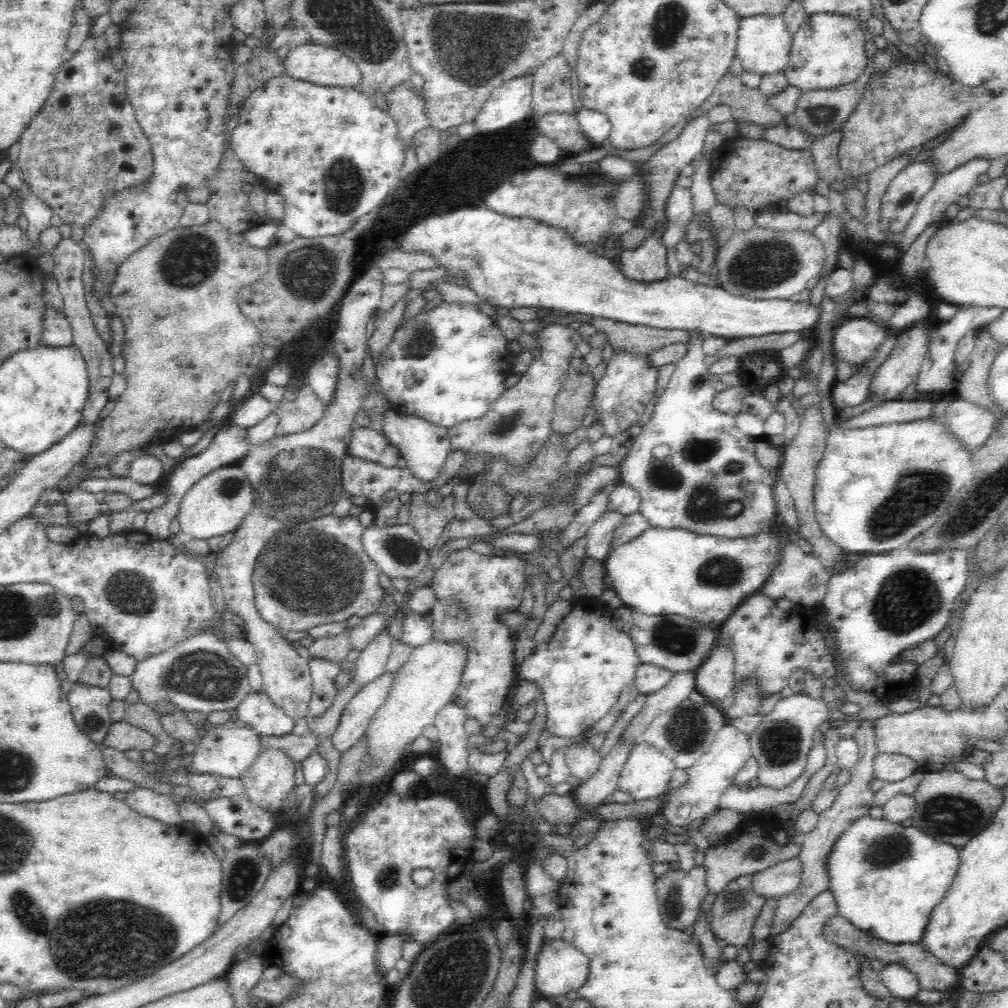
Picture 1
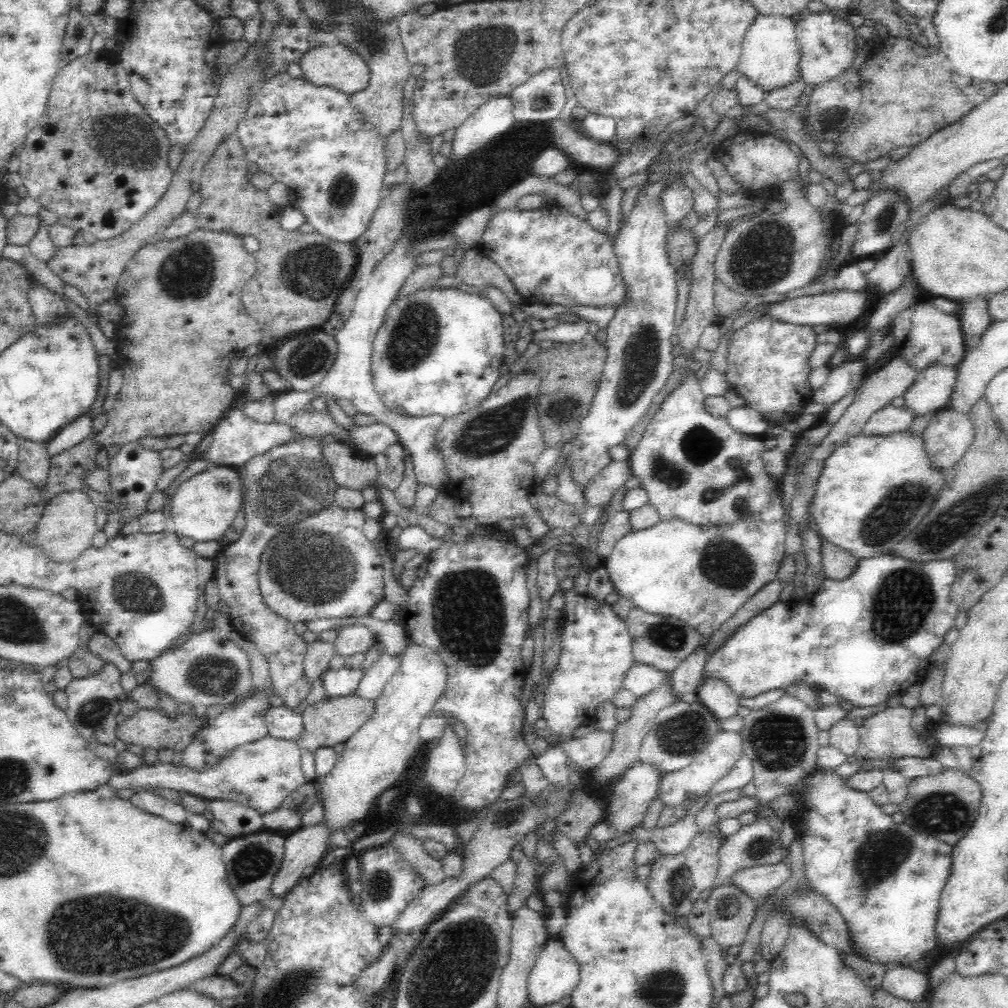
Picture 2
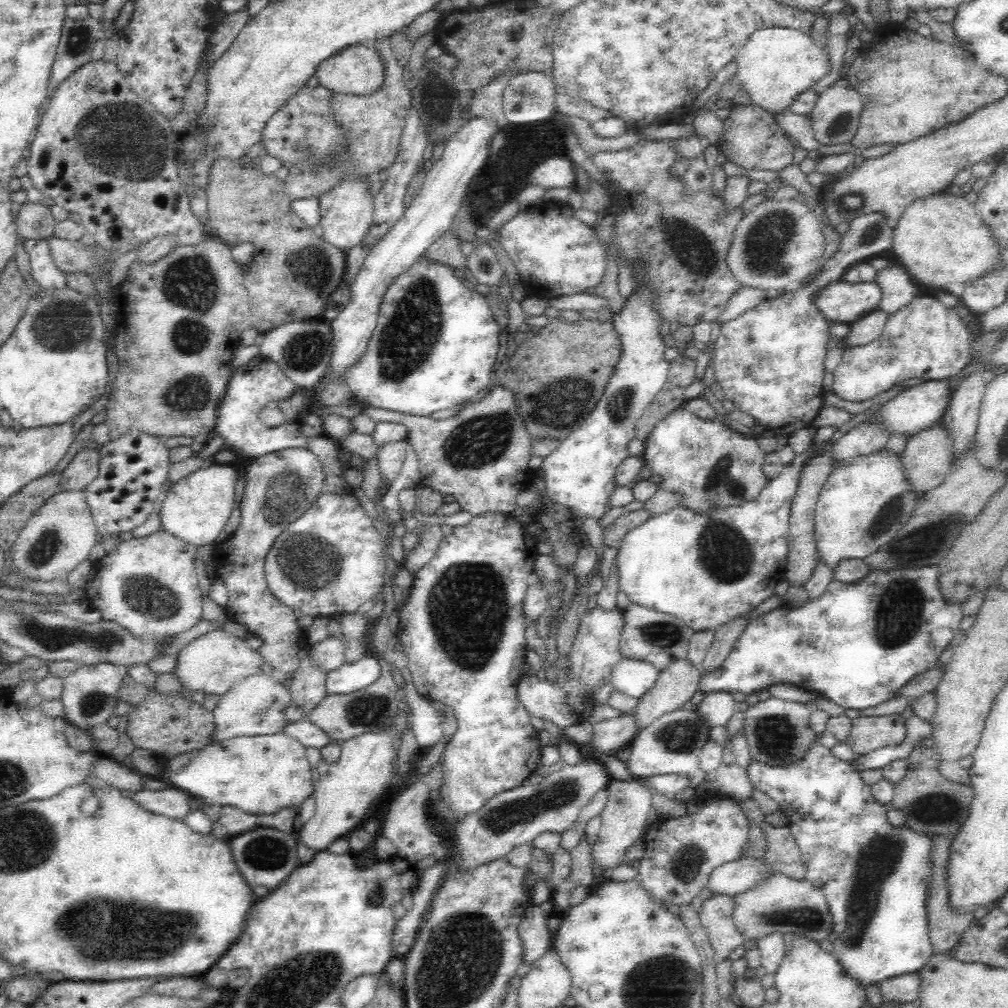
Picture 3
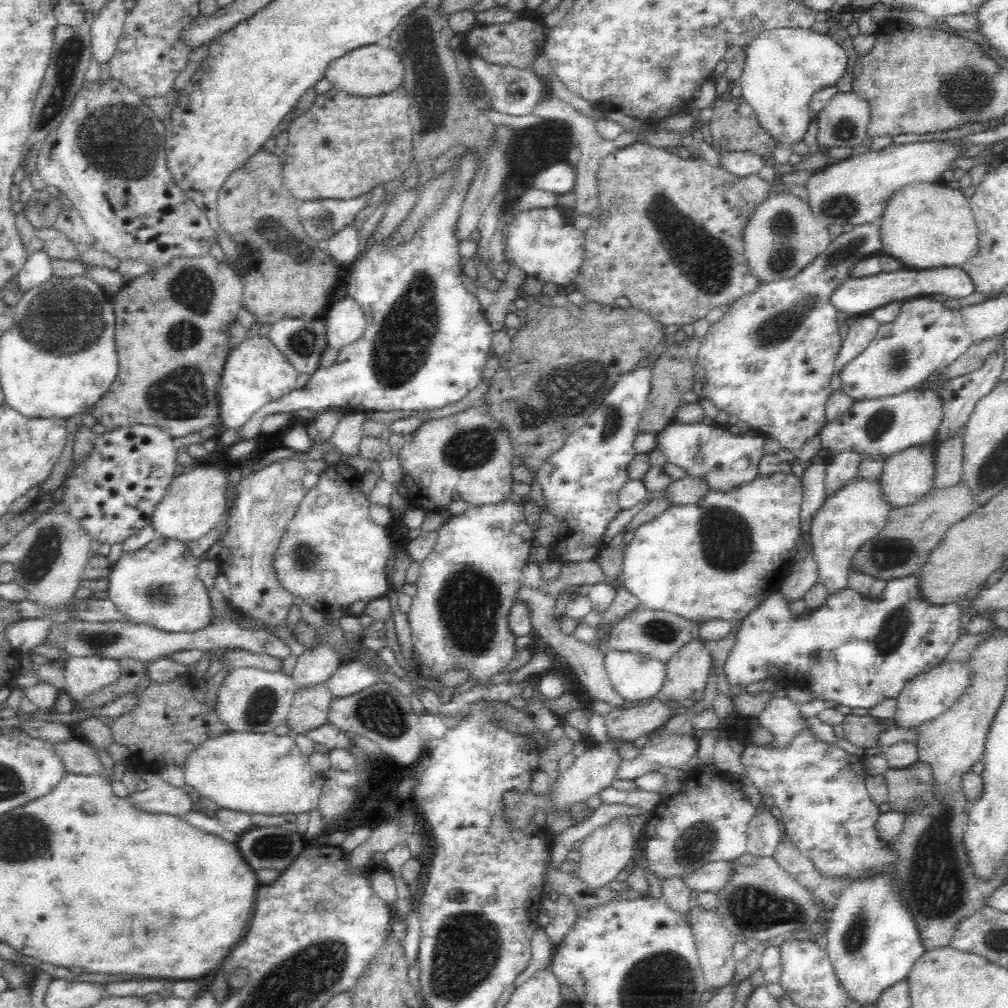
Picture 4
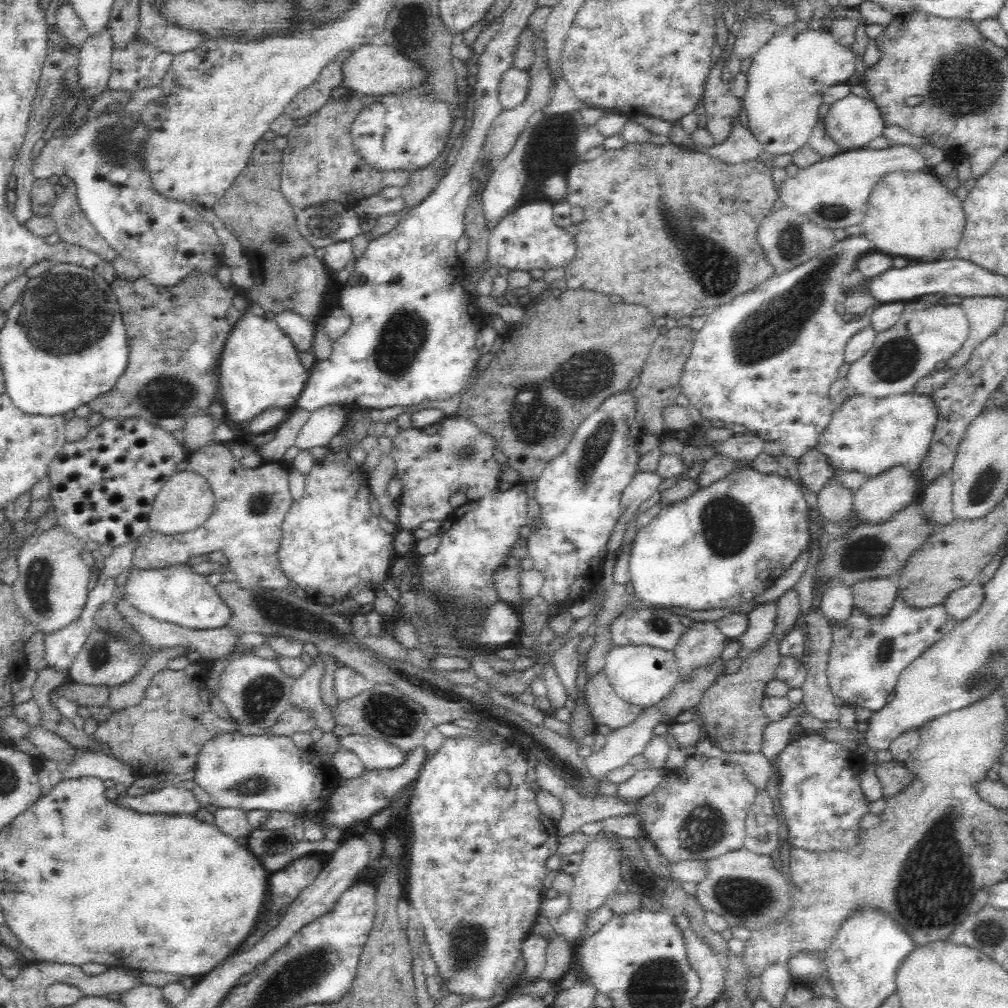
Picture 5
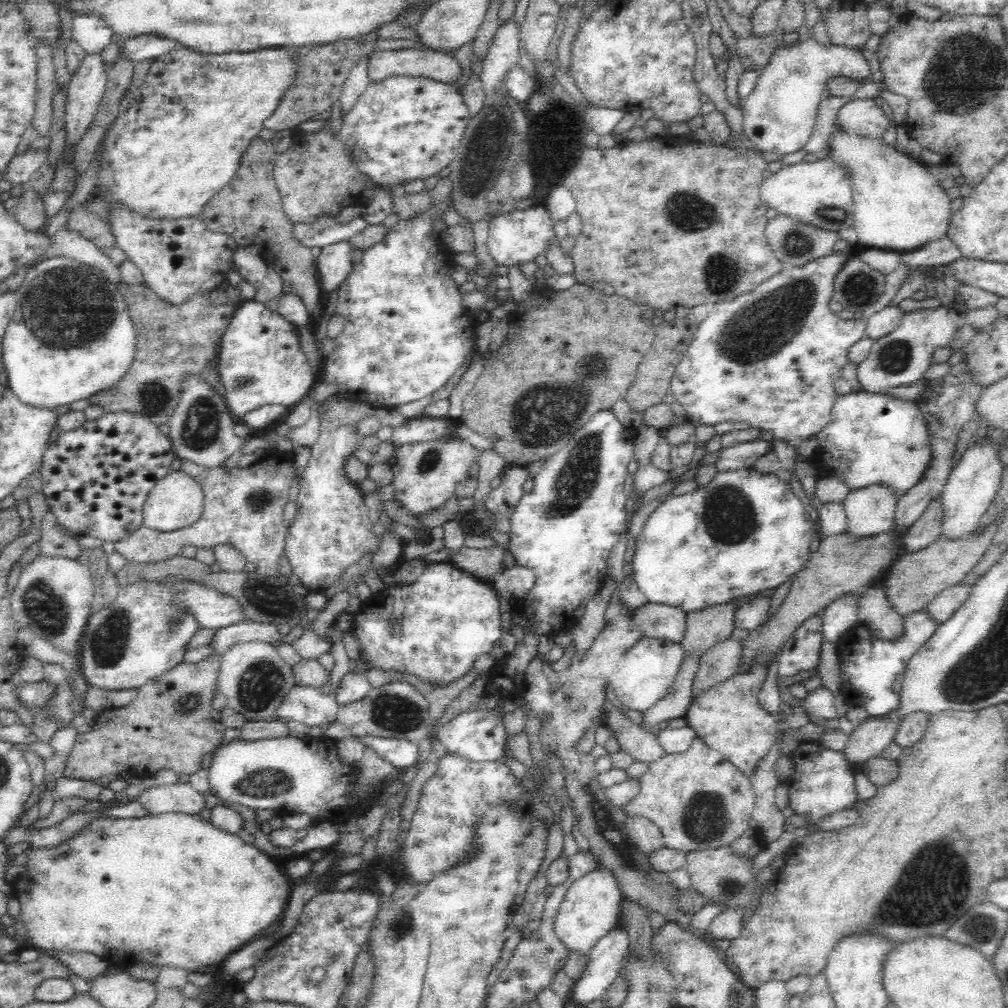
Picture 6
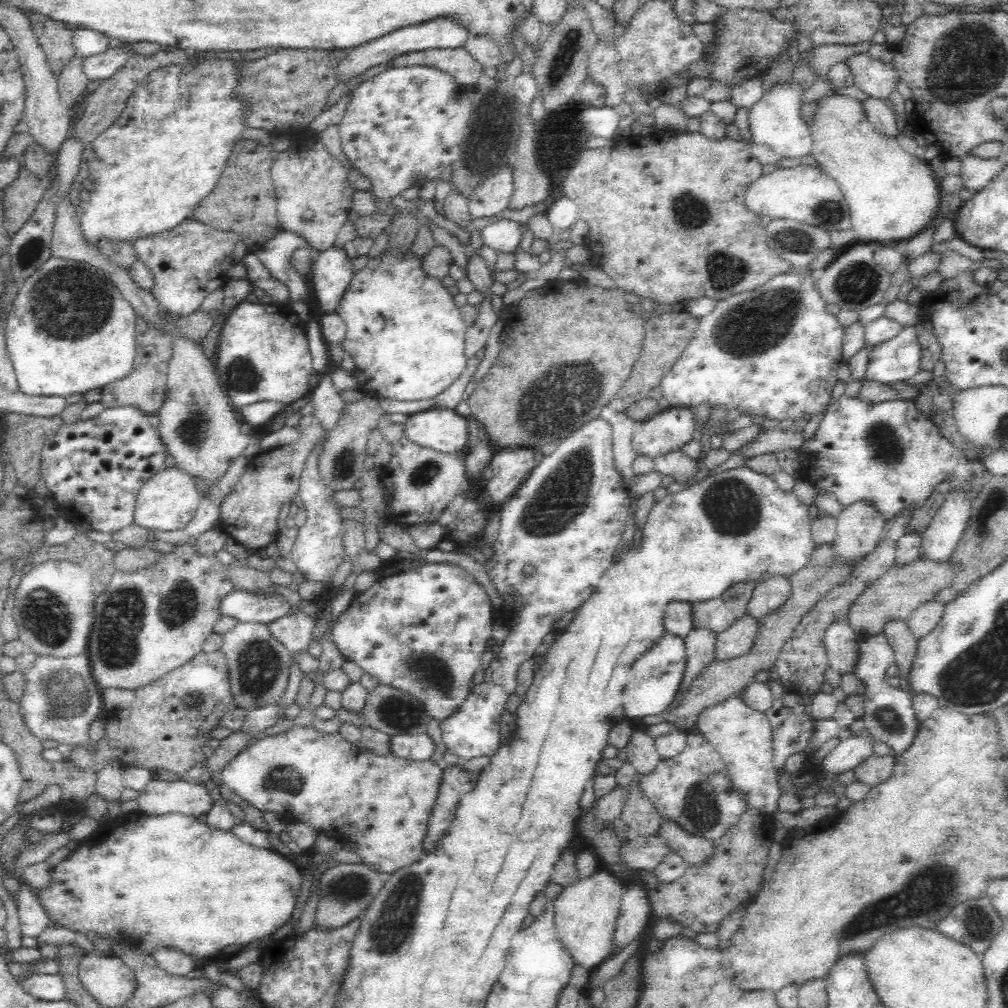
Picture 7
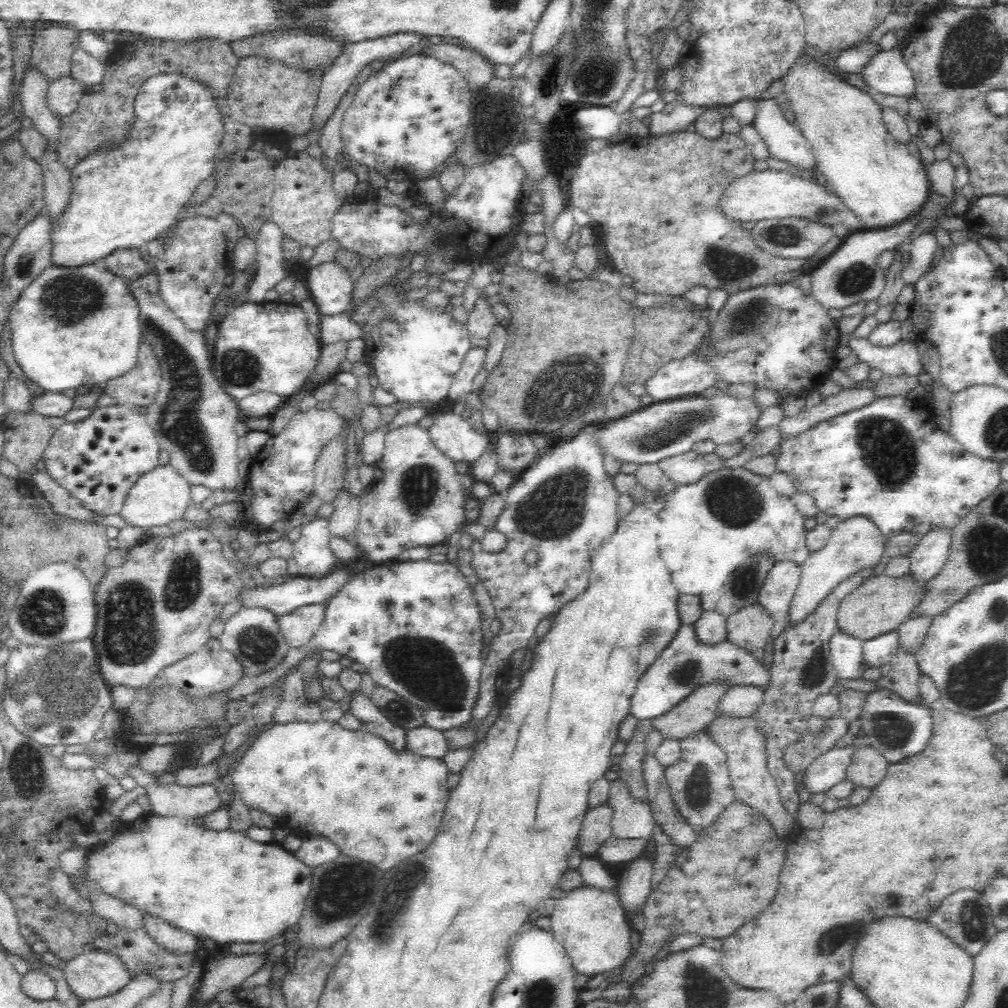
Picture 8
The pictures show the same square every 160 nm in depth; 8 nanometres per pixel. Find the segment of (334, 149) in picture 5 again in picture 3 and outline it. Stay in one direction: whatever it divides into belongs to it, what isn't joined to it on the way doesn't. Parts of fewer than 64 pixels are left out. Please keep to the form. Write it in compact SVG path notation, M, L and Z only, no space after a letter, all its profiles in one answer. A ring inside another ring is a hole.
M378 40L374 45L383 54L386 61L386 80L380 90L369 95L358 96L333 92L328 99L329 117L337 132L339 132L339 159L324 155L316 157L316 153L306 147L305 151L290 166L284 178L286 194L294 199L324 196L332 192L338 184L351 178L364 180L376 177L378 172L384 172L394 164L403 129L406 126L406 116L410 114L411 89L404 82L404 69L396 62L386 40Z

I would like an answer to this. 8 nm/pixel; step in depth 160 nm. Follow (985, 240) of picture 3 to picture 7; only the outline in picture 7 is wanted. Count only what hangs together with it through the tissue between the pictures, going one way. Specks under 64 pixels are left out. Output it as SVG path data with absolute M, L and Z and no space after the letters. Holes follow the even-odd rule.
M834 91L822 94L815 100L813 115L807 123L812 139L811 153L824 174L833 178L846 196L852 229L858 241L890 241L894 244L914 236L935 216L935 212L943 204L940 183L931 174L927 162L905 152L895 137L886 136L876 128L868 119L868 111L864 109L862 102L863 100L839 95L837 92L834 95Z

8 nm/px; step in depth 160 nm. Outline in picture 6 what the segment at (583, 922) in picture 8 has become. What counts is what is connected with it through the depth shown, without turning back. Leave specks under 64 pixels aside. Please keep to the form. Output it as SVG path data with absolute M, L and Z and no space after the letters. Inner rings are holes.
M604 866L598 867L570 884L554 920L554 932L564 946L587 957L596 942L619 923L622 902L626 899L614 874Z

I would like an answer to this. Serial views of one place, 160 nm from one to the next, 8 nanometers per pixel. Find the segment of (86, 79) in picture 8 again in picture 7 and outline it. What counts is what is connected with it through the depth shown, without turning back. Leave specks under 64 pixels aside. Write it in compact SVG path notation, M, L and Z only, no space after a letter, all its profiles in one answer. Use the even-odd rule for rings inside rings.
M127 46L110 48L106 53L95 56L82 57L82 72L89 81L110 78L134 52Z

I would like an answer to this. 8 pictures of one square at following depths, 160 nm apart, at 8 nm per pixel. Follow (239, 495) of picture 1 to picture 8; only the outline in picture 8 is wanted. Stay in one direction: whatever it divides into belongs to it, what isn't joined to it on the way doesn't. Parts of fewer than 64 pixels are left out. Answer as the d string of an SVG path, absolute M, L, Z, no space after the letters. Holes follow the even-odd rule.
M170 464L158 465L145 472L124 497L119 515L126 524L148 529L152 526L163 526L179 518L184 518L184 512L192 505L190 484Z

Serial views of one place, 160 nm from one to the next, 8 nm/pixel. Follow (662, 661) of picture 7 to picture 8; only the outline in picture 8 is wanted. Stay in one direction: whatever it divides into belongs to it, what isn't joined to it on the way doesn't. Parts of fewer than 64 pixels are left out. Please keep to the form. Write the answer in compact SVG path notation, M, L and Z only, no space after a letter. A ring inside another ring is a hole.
M682 623L674 640L644 672L632 696L629 714L638 720L662 716L682 702L686 696L690 696L698 686L706 684L729 686L730 689L736 686L767 686L769 669L760 664L752 649L742 647L728 637L715 643L706 643L700 639L698 631L694 628L694 623Z

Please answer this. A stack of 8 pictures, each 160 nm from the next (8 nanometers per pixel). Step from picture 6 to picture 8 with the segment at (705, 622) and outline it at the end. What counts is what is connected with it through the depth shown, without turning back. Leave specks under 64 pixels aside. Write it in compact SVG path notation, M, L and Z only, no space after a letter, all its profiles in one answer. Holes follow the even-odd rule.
M770 551L752 553L728 575L726 582L718 590L700 595L702 610L714 609L728 617L739 608L752 604L758 599L760 588L768 576L768 572L772 570L774 563L775 560Z

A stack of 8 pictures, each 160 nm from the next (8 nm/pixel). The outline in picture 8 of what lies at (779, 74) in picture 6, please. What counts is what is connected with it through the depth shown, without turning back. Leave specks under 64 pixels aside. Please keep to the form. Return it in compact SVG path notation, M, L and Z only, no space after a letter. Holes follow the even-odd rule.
M901 45L881 51L861 73L865 84L874 91L906 98L916 94L916 79L906 65ZM757 99L753 127L768 145L770 154L798 168L800 175L815 178L817 164L810 143L783 117L783 110L774 99Z

